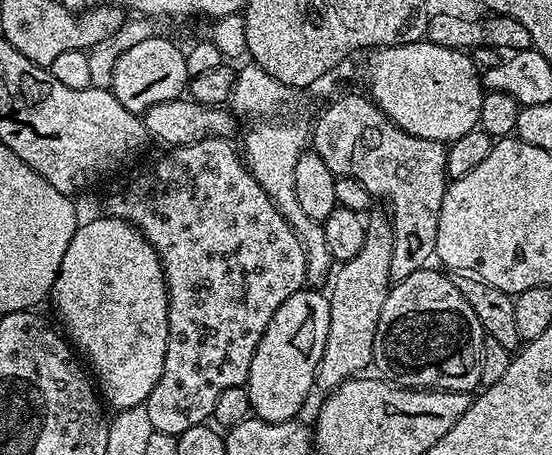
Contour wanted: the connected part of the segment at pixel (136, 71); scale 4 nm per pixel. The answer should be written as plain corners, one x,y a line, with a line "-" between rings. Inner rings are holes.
148,36
138,42
138,46
130,46
130,50
118,58
118,66
114,66
110,91
118,98
118,102
122,102
122,106
126,106
126,110
142,114
150,106
158,106
158,102
175,100
189,83
185,49
179,48
172,40
163,40
162,36

